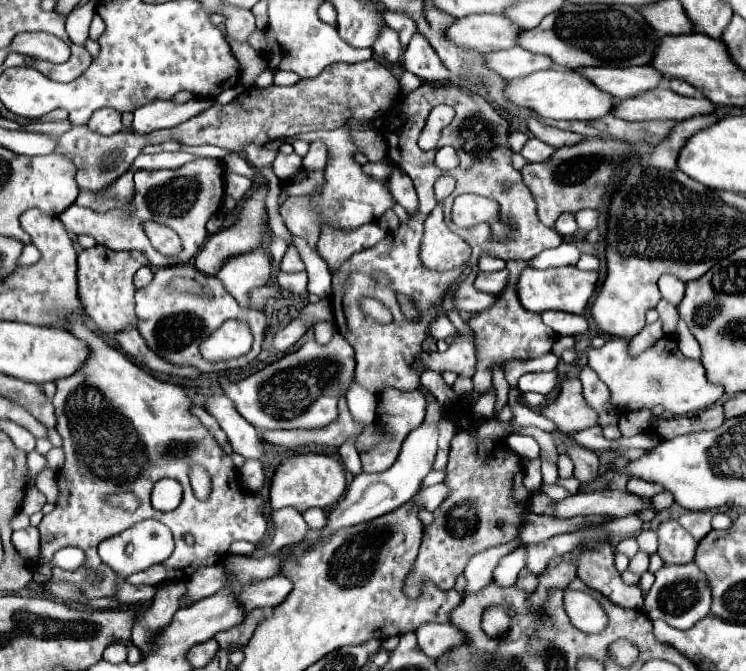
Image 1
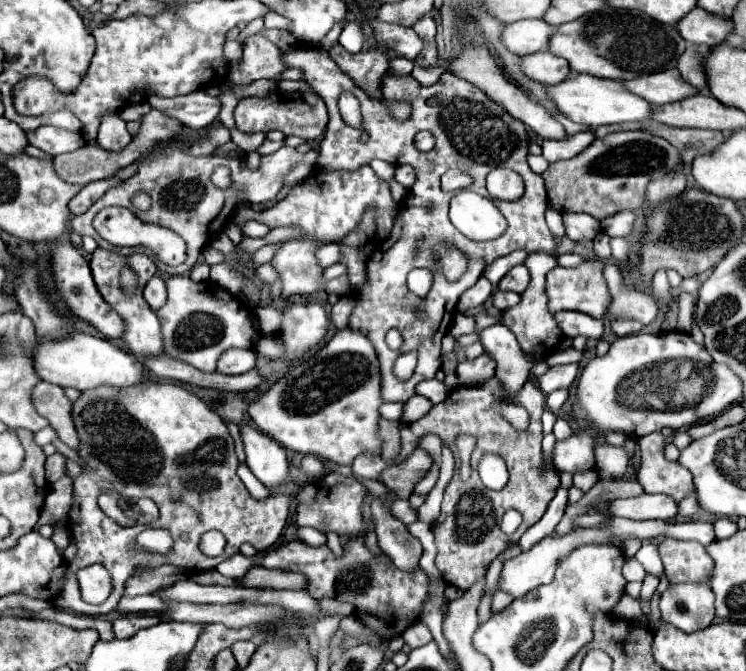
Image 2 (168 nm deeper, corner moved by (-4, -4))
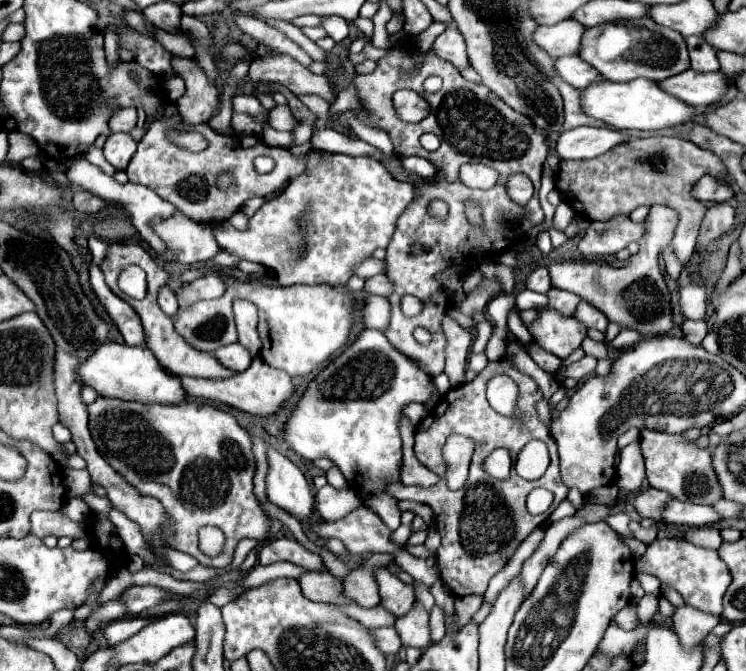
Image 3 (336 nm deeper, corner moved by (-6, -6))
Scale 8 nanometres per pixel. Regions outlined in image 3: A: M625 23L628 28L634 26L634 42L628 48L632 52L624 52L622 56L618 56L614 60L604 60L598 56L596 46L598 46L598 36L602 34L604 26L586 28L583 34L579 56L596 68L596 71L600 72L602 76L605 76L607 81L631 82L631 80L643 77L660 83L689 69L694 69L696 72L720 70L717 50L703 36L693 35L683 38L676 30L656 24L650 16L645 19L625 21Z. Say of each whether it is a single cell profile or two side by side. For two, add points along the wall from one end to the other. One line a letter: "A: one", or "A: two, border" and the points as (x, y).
A: two, border (685, 38), (684, 41), (691, 68)

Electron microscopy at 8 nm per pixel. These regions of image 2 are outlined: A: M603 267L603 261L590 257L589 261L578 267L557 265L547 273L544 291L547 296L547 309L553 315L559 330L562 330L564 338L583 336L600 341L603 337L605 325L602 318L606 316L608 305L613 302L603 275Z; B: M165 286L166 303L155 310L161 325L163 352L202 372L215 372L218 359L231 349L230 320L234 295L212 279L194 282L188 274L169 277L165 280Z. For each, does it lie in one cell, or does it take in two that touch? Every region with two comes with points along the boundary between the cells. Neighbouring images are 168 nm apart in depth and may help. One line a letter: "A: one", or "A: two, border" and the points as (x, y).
A: two, border (553, 315), (560, 310), (575, 310), (601, 319)
B: one

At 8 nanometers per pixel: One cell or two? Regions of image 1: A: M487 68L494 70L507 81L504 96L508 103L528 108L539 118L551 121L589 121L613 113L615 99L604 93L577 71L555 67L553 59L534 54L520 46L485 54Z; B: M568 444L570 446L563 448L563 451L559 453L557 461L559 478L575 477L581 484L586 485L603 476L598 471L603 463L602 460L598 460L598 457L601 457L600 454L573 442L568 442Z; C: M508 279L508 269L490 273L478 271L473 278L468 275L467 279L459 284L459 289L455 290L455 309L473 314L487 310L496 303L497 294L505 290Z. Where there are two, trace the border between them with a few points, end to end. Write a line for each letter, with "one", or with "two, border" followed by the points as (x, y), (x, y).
A: two, border (554, 67), (540, 69), (507, 81)
B: two, border (562, 451), (573, 463), (574, 476)
C: two, border (473, 278), (473, 285), (477, 289), (496, 294)

